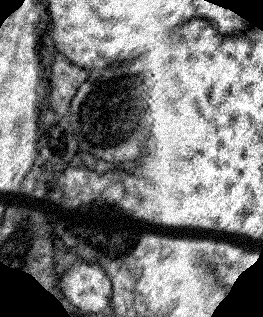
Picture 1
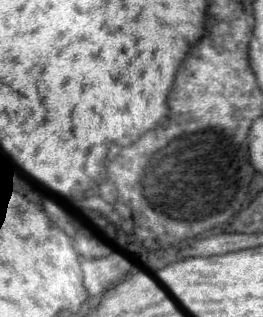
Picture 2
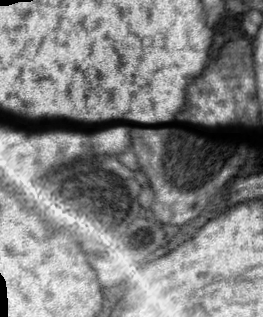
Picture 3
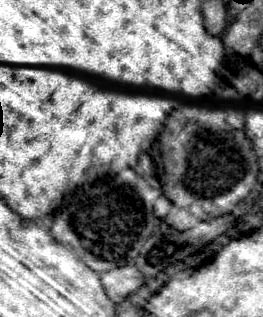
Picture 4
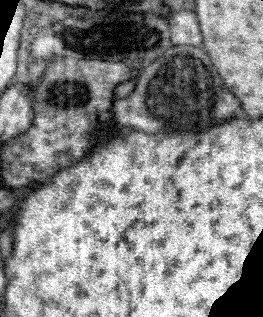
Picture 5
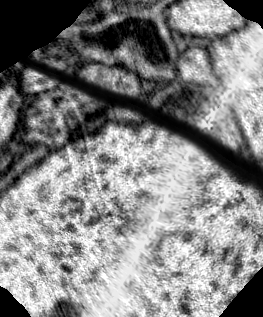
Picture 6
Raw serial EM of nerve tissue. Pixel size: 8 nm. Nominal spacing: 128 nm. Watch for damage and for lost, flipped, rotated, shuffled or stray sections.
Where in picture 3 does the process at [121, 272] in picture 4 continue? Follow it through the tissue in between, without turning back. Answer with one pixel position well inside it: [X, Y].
[112, 271]

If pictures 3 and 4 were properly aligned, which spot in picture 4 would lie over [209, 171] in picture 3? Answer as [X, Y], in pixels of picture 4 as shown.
[216, 187]

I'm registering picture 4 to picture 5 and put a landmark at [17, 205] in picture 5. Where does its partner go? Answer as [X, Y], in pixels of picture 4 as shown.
[211, 84]

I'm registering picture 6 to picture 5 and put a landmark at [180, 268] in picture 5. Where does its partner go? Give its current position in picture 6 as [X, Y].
[156, 262]

